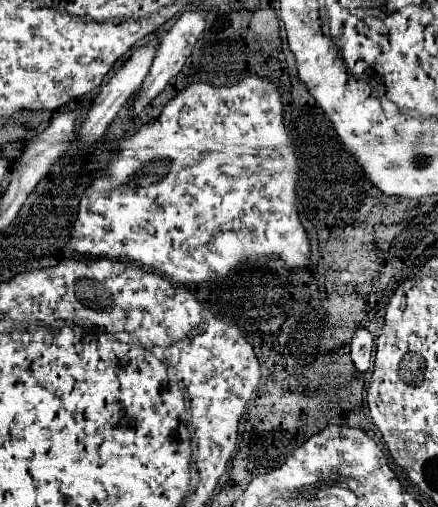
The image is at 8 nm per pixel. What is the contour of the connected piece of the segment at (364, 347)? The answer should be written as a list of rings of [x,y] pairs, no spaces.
[[[357,330],[351,340],[351,360],[359,372],[367,372],[371,366],[373,336],[367,330]]]

